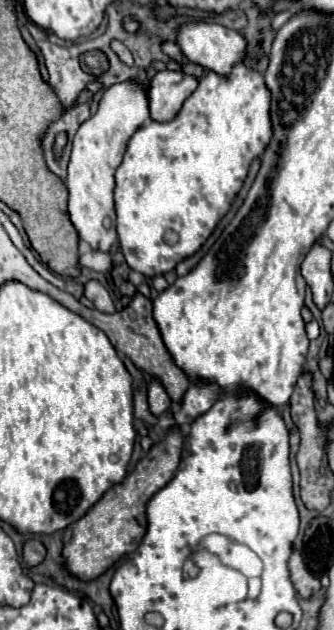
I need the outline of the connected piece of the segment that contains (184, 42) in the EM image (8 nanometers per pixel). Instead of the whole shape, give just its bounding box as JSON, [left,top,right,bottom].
[176,21,246,75]

